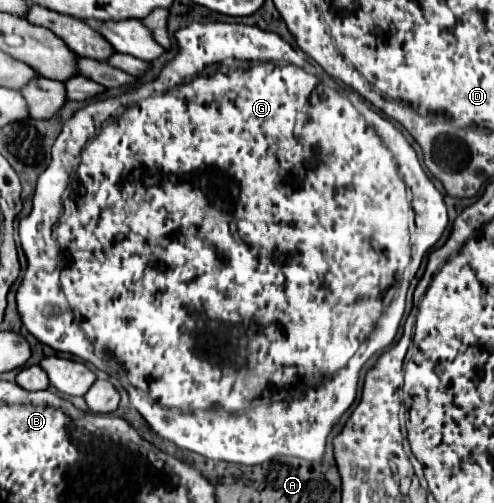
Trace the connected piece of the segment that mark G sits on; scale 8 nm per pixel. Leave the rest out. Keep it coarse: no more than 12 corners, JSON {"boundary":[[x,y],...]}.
{"boundary":[[192,23],[64,123],[24,325],[318,461],[448,225],[390,121]]}

